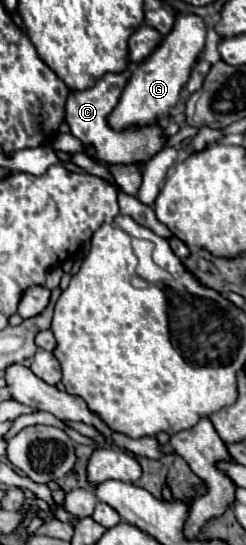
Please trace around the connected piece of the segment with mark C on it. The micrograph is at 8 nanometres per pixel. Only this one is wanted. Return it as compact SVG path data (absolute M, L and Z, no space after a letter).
M127 66L119 74L105 74L103 78L99 78L95 82L95 86L91 86L87 90L71 90L67 104L65 104L65 120L69 124L71 134L77 140L81 140L81 144L85 146L87 156L91 156L107 166L137 164L143 170L147 166L147 162L165 148L167 136L165 136L165 128L159 122L141 124L141 126L133 126L133 128L123 128L123 130L113 130L109 126L109 116L115 110L119 96L123 94L123 90L129 82L129 76L131 76L131 70Z

